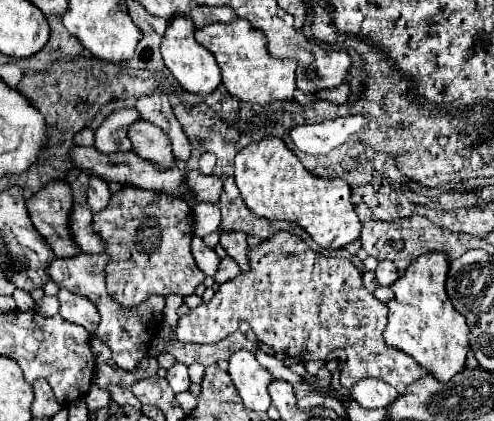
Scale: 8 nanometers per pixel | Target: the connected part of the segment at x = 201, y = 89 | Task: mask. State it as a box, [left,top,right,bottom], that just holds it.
[161,17,221,97]

